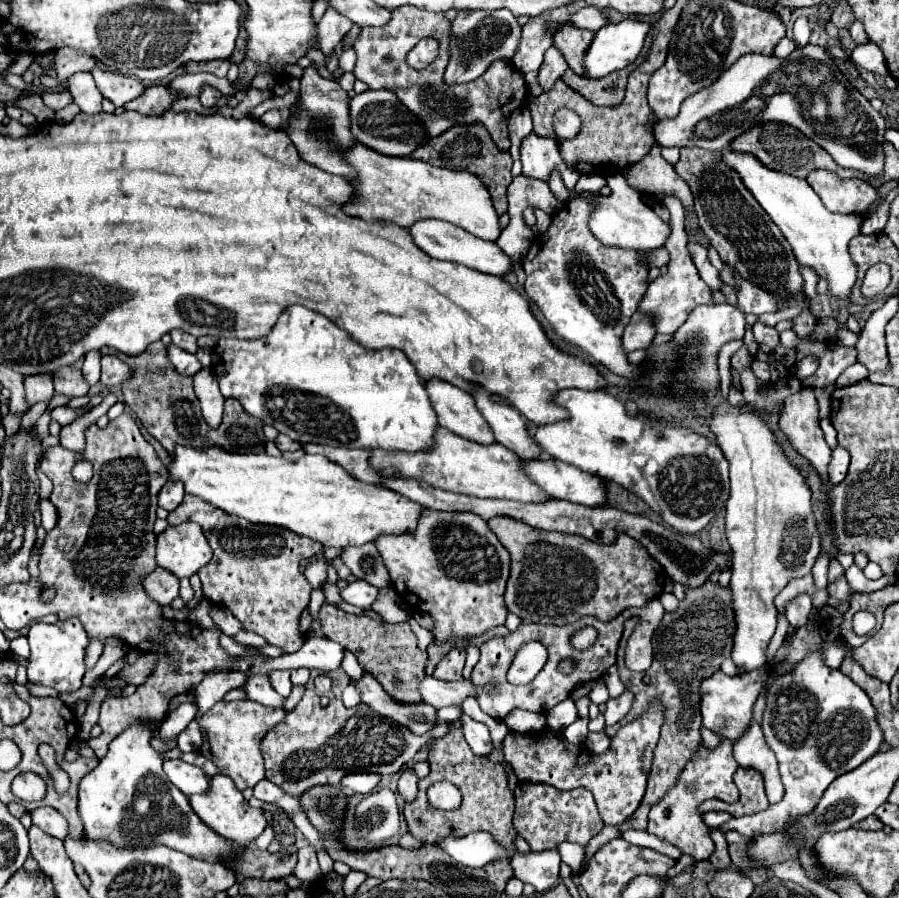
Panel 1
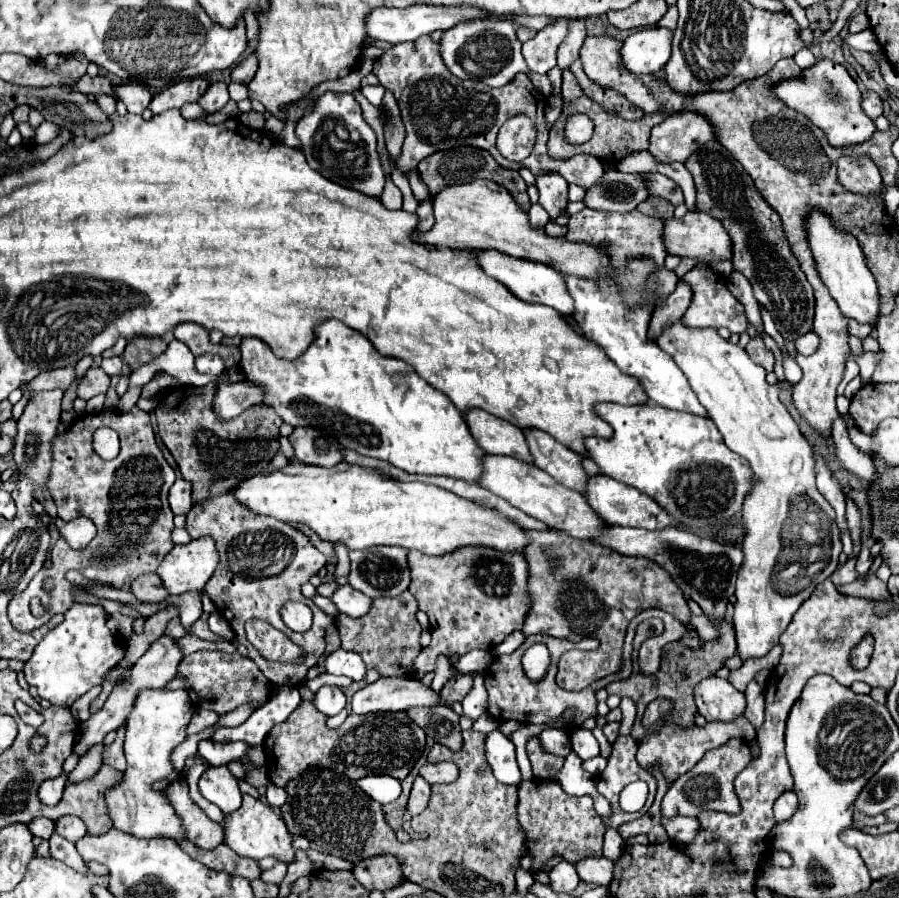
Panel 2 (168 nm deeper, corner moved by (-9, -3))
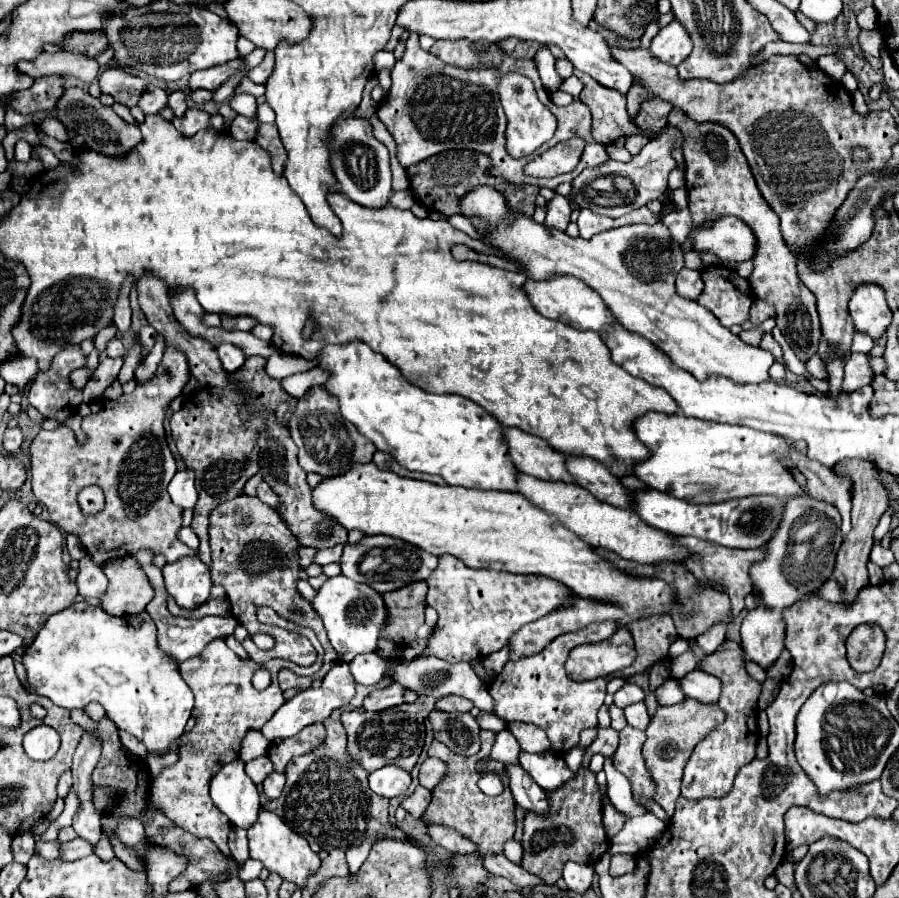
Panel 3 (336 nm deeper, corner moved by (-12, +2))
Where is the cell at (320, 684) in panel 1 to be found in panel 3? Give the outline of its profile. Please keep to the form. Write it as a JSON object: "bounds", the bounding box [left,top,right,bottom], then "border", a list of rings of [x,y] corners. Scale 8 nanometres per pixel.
{"bounds":[262,663,354,741],"border":[[[336,663],[328,675],[324,677],[322,685],[318,689],[306,689],[302,691],[300,695],[292,697],[290,701],[284,703],[284,707],[280,707],[280,711],[276,711],[276,715],[266,723],[266,727],[262,729],[262,735],[268,739],[268,741],[278,741],[278,739],[286,739],[286,737],[292,737],[296,735],[300,729],[304,729],[306,725],[312,725],[312,723],[322,723],[324,719],[330,717],[330,713],[334,709],[340,709],[340,707],[346,707],[350,703],[350,699],[354,697],[354,679],[348,671],[348,663]]]}

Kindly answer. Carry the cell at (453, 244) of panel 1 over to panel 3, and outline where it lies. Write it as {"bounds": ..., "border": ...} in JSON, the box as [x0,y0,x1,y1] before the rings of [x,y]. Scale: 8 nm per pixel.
{"bounds":[524,275,612,333],"border":[[[550,275],[550,279],[544,281],[526,279],[524,291],[534,309],[548,319],[558,319],[570,323],[576,329],[590,329],[598,333],[606,333],[610,329],[612,317],[606,303],[600,299],[600,295],[596,295],[596,291],[592,291],[580,279],[572,279],[572,275]]]}

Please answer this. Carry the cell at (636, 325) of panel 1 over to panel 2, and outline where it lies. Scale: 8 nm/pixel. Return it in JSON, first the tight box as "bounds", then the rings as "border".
{"bounds":[649,280,693,340],"border":[[[679,280],[675,292],[665,300],[663,306],[659,306],[653,312],[653,318],[651,318],[651,324],[649,324],[649,338],[653,340],[655,336],[659,336],[659,332],[663,330],[665,324],[671,324],[673,320],[683,318],[683,314],[687,312],[689,304],[691,304],[691,298],[693,298],[691,286],[683,280]]]}

